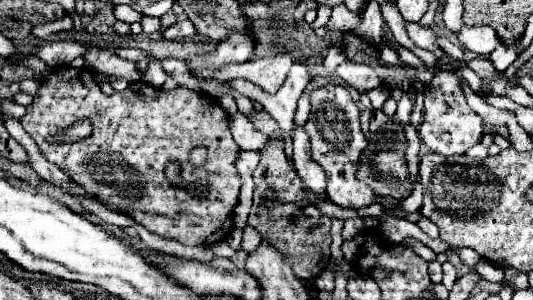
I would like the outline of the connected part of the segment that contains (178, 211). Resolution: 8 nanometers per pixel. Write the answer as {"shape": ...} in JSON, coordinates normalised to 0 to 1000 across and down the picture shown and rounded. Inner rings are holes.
{"shape":[[[98,253],[71,267],[71,307],[64,313],[60,347],[49,353],[49,387],[38,400],[38,413],[71,480],[79,520],[90,540],[128,573],[128,587],[173,660],[195,673],[206,693],[233,700],[233,713],[248,720],[274,767],[308,793],[326,793],[349,820],[394,820],[409,800],[420,800],[435,767],[435,700],[447,673],[450,640],[450,600],[439,560],[439,533],[450,493],[432,447],[428,380],[409,353],[409,340],[394,333],[390,320],[341,287],[326,300],[300,300],[274,273],[251,273],[233,307],[214,307],[199,320],[191,313],[188,280],[176,273],[173,253]],[[158,393],[173,407],[173,447],[165,460],[143,473],[90,473],[94,453],[120,447],[135,413]],[[375,480],[390,493],[390,533],[383,553],[368,560],[353,547],[353,507],[356,493]],[[319,540],[338,540],[338,593],[349,613],[390,620],[390,640],[364,653],[356,633],[319,613],[308,580]]]}

